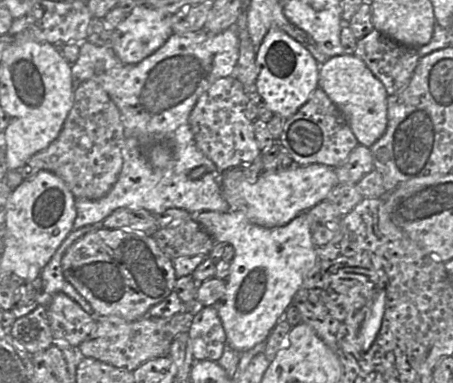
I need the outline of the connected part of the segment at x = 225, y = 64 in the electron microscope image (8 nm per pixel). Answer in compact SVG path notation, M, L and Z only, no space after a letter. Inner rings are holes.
M230 27L220 33L206 30L188 33L172 33L168 40L154 53L135 64L123 63L110 45L97 46L88 41L80 44L79 57L72 64L72 84L74 90L84 81L93 80L98 83L117 106L124 128L123 165L119 177L111 190L102 198L88 200L75 199L76 218L73 230L65 237L50 261L40 274L42 288L36 292L35 301L48 307L53 295L63 292L77 302L89 315L95 315L91 305L64 278L61 260L66 250L79 238L87 233L103 228L102 222L118 208L145 209L155 214L163 213L170 208L184 209L190 214L201 211L226 212L230 210L221 189L221 172L216 170L214 163L208 159L196 146L189 116L198 98L206 92L218 79L233 76L234 67L239 57L239 41L236 28ZM166 141L172 148L173 158L164 168L153 167L145 156L145 149L154 142ZM205 166L210 172L198 179L190 179L189 173L196 167Z

